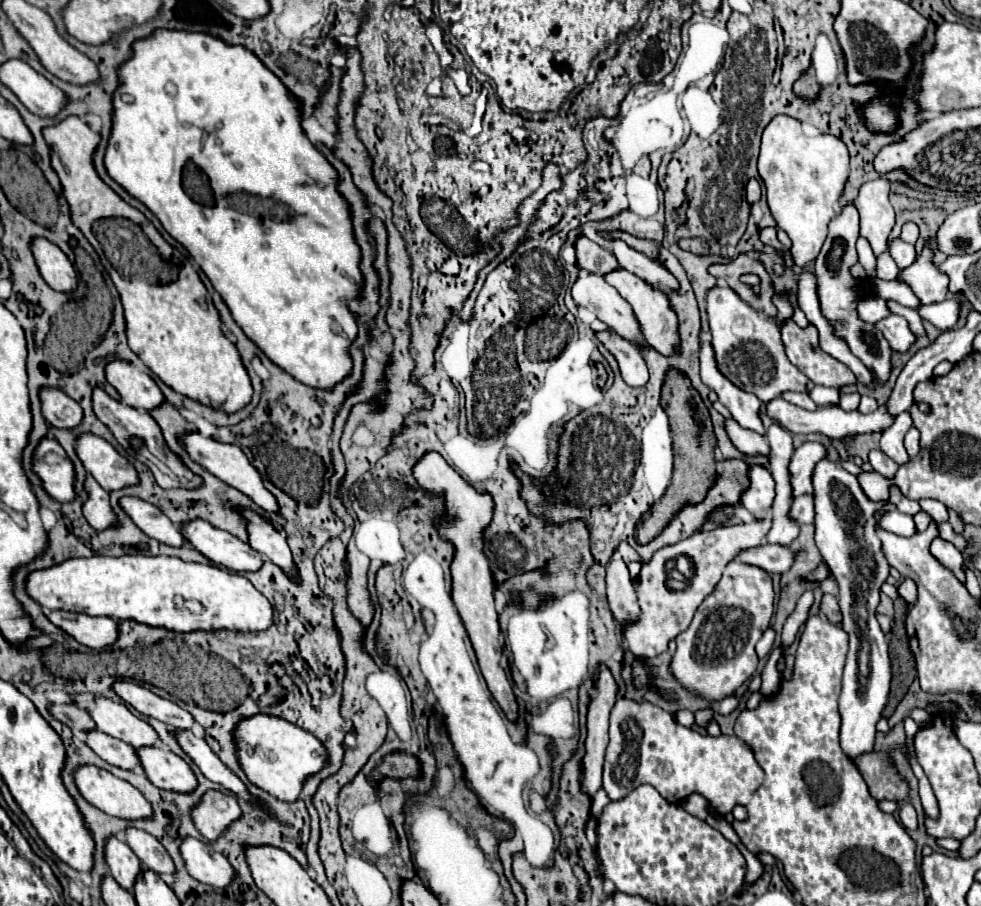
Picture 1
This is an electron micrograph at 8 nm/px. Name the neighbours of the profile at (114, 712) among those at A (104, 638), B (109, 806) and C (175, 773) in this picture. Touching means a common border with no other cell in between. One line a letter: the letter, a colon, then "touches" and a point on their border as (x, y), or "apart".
A: apart
B: apart
C: touches (146, 746)

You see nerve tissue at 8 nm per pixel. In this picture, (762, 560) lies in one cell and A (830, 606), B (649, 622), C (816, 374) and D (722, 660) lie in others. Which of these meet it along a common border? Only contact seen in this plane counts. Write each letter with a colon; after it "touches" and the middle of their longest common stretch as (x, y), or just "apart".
A: apart
B: touches (750, 547)
C: apart
D: touches (754, 565)

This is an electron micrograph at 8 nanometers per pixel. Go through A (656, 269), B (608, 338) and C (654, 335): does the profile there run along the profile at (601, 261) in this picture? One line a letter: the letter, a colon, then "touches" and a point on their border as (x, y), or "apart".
A: touches (616, 259)
B: apart
C: touches (610, 271)

